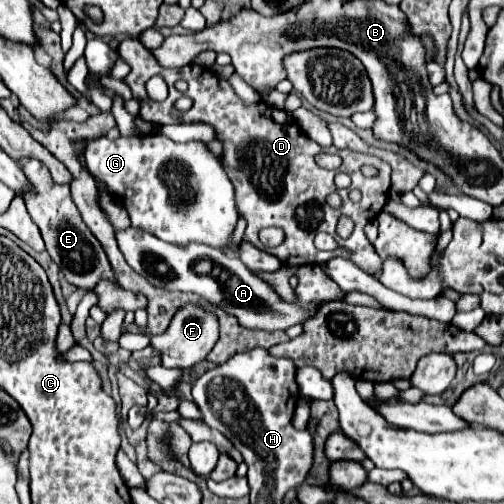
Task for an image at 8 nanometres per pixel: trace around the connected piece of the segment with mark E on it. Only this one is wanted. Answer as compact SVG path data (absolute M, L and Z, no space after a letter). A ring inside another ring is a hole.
M21 159L19 165L21 165L23 173L27 175L27 179L31 181L33 191L35 191L25 197L27 211L43 235L47 253L51 255L51 259L57 265L61 265L65 279L71 285L81 287L81 289L89 289L89 281L113 279L113 283L117 283L117 279L113 275L113 267L109 267L109 259L105 259L105 251L101 251L101 243L97 243L97 239L93 239L93 233L83 223L79 209L71 199L69 185L55 183L49 169L43 163L39 163L37 159ZM75 263L79 265L77 271L75 271Z

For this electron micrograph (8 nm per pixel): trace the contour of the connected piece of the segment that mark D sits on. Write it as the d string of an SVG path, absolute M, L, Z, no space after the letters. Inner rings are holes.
M123 39L119 43L119 55L121 59L131 67L131 73L125 77L127 85L133 91L133 97L139 99L141 103L141 113L139 117L157 123L157 125L167 125L167 123L185 123L185 121L205 121L213 125L217 139L225 147L225 155L221 157L223 167L235 185L235 199L237 199L237 211L247 219L247 231L245 237L249 243L253 243L259 249L265 249L267 253L275 255L283 265L289 267L299 267L299 265L325 265L335 257L345 257L351 263L355 263L359 269L363 269L369 275L381 273L381 259L375 251L375 247L369 243L369 239L363 233L363 227L367 225L369 219L375 219L375 215L381 213L381 209L387 203L389 195L389 165L377 157L365 155L365 153L355 153L355 151L341 151L337 147L321 149L315 141L311 141L295 123L291 115L285 111L279 111L275 107L269 107L265 103L255 103L255 105L243 105L243 101L233 93L231 85L223 79L219 79L211 69L205 69L201 65L185 65L179 69L169 69L161 67L157 59L153 59L153 53L145 49L137 39ZM151 75L161 75L169 87L169 97L165 101L153 101L147 91L145 83L151 79ZM185 79L189 83L187 93L181 93L175 89L175 81ZM187 95L193 99L193 107L189 111L179 111L175 109L175 101ZM327 151L327 153L337 153L343 163L335 171L321 169L315 163L315 155ZM361 165L373 165L377 167L375 177L363 177ZM337 173L347 173L351 177L351 187L349 189L337 189L333 183L333 177ZM359 189L363 193L363 199L359 203L353 203L349 199L349 191ZM329 193L339 193L341 195L341 207L335 209L327 205L325 197ZM345 215L353 219L355 227L353 233L347 239L341 239L337 235L337 221L339 217ZM265 227L281 227L285 231L285 241L279 247L265 247L259 241L259 231ZM325 231L329 233L343 249L335 253L319 251L313 245L315 233Z

